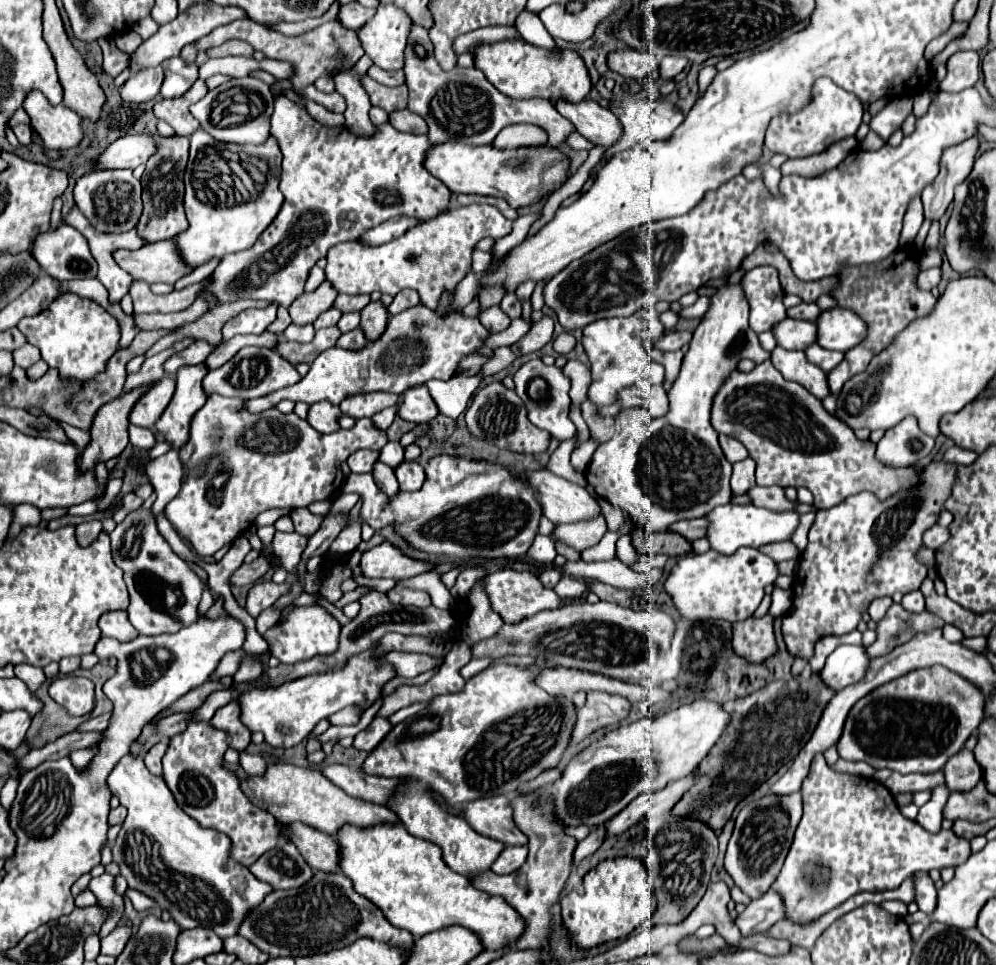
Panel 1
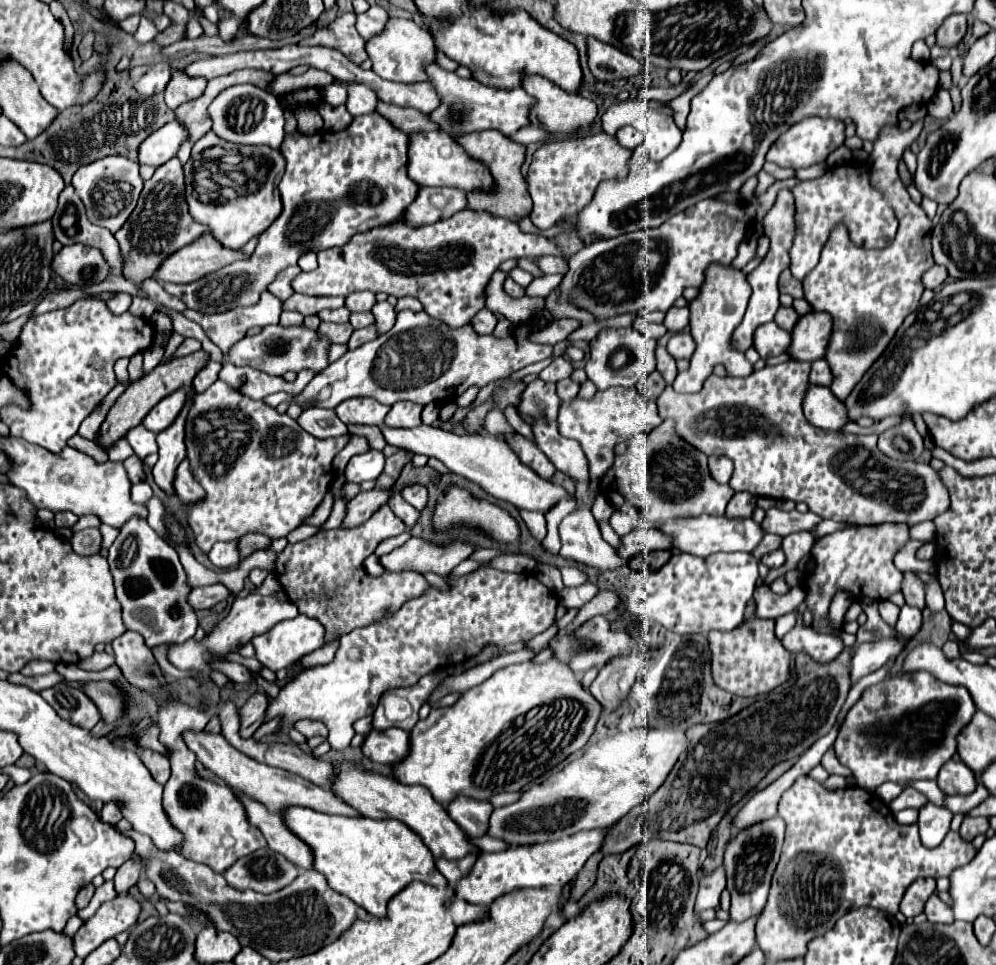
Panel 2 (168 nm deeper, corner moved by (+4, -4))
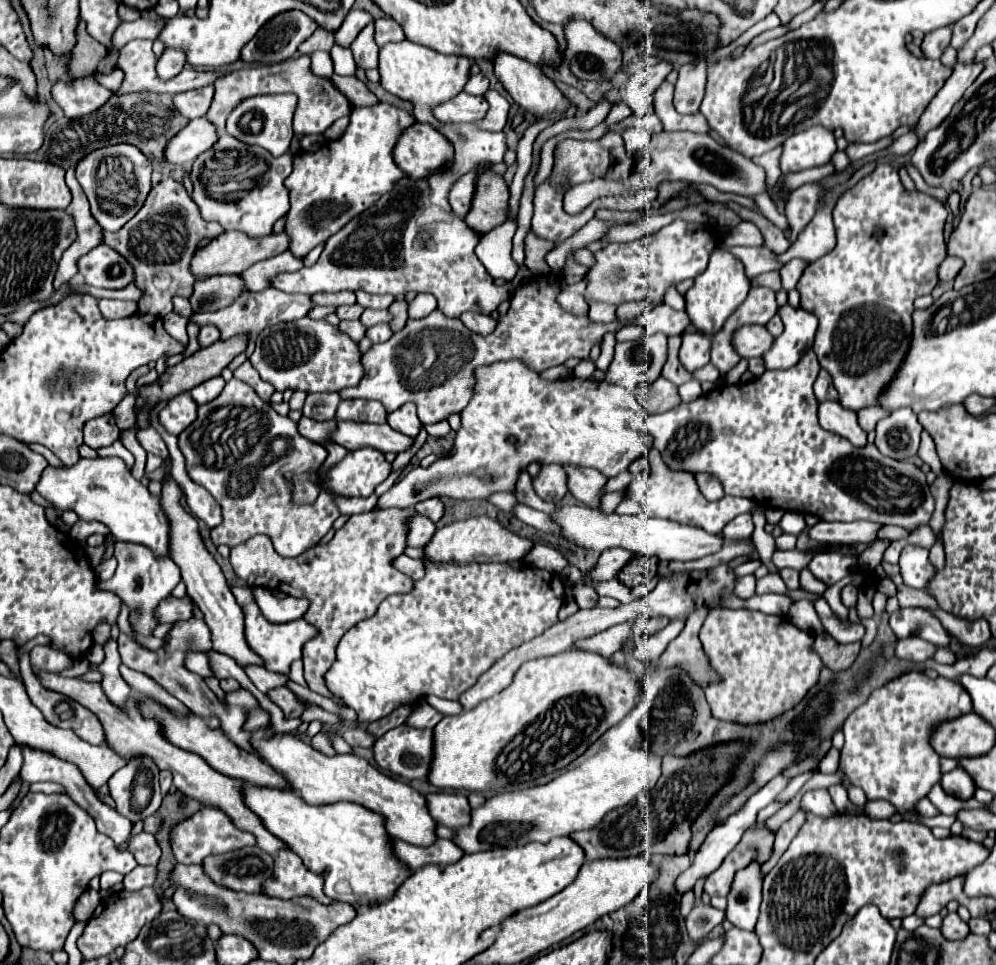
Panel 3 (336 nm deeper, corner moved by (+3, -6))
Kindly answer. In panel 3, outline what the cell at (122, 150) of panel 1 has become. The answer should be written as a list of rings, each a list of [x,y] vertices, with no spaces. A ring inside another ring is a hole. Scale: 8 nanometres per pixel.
[[[192,119],[166,147],[170,163],[192,163],[200,153],[208,151],[218,141],[216,127],[206,119]]]

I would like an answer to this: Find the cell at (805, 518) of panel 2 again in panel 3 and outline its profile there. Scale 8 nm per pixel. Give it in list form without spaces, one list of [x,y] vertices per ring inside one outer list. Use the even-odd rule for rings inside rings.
[[[818,521],[814,527],[810,527],[810,537],[818,543],[862,543],[868,545],[878,537],[878,529],[882,525],[878,523],[866,523],[866,521],[854,521],[854,523],[840,523],[840,521]]]

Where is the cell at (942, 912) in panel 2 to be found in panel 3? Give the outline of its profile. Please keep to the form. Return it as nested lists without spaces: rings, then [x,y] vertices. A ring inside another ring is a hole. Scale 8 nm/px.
[[[948,913],[942,921],[942,935],[950,941],[956,941],[956,939],[966,939],[966,935],[970,935],[970,929],[968,929],[968,923],[964,923],[958,913]]]

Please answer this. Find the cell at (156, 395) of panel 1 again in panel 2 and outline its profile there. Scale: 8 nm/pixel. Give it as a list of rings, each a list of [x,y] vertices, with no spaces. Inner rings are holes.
[[[181,387],[181,389],[173,391],[171,395],[163,397],[163,401],[159,401],[159,403],[145,415],[143,425],[145,425],[149,431],[153,431],[153,433],[159,433],[159,431],[167,429],[167,427],[173,423],[173,419],[177,417],[177,413],[181,411],[181,407],[183,407],[183,403],[185,403],[185,395],[187,395],[187,391],[185,391],[185,387]]]

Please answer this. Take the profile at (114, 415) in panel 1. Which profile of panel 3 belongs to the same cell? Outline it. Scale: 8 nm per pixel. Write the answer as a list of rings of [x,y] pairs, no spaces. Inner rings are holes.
[[[236,335],[234,339],[226,339],[226,341],[220,339],[220,341],[216,341],[214,345],[204,347],[204,349],[196,351],[194,355],[182,359],[178,365],[168,367],[166,373],[160,377],[160,383],[156,381],[156,383],[152,383],[152,385],[140,389],[138,405],[140,405],[142,401],[148,401],[150,407],[156,407],[156,405],[158,405],[160,401],[164,401],[164,399],[172,399],[172,397],[180,395],[180,393],[186,393],[186,391],[190,391],[192,387],[196,387],[196,385],[200,385],[200,383],[212,379],[212,377],[218,377],[218,375],[222,373],[222,369],[228,367],[230,361],[232,361],[236,355],[240,355],[240,353],[246,351],[246,347],[248,347],[248,339],[250,339],[250,335]]]

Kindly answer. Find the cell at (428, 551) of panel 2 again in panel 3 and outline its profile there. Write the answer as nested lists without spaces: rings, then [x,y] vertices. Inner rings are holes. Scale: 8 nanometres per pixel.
[[[480,515],[480,517],[470,517],[466,521],[456,521],[450,523],[442,529],[438,529],[432,537],[432,541],[426,545],[426,557],[434,563],[448,563],[448,561],[456,561],[456,563],[490,563],[490,561],[522,561],[530,549],[534,547],[534,543],[530,539],[518,537],[516,533],[508,531],[506,527],[502,527],[498,521]]]

